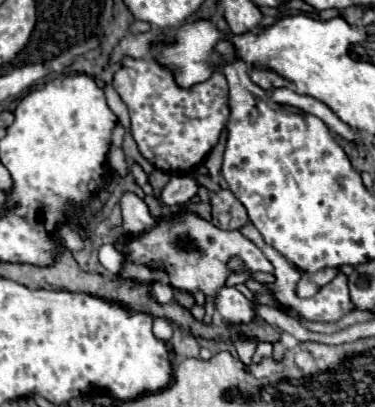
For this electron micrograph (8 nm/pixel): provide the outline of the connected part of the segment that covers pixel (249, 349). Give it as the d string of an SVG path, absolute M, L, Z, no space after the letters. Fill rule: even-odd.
M237 339L233 341L235 343L235 349L237 349L237 355L239 355L239 361L243 365L251 365L251 357L255 353L255 341L247 341L247 339Z

